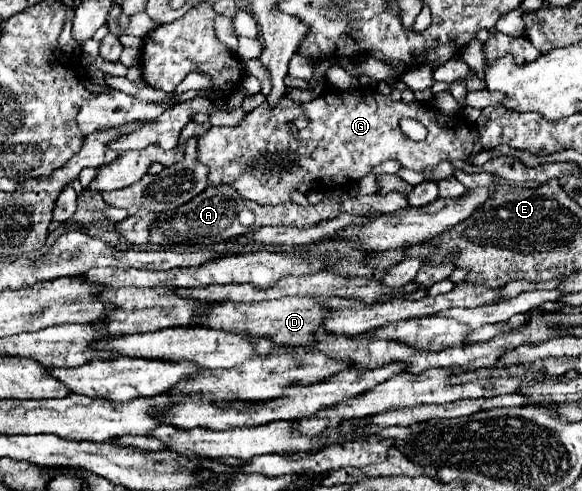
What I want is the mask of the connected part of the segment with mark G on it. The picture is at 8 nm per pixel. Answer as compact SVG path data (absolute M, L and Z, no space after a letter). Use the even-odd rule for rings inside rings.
M353 89L353 91L327 91L319 95L317 99L309 103L295 103L289 97L283 95L283 99L277 103L277 107L267 109L253 109L245 121L237 127L211 127L209 131L195 135L197 139L197 161L207 165L209 169L209 185L219 183L231 183L235 191L249 201L255 201L257 205L279 205L279 203L291 203L293 193L309 193L309 191L323 191L323 187L343 187L349 183L357 183L365 175L371 173L371 169L387 159L395 159L405 169L413 169L423 173L429 167L437 167L441 161L465 161L475 145L477 129L463 113L445 115L435 107L421 105L417 101L405 103L405 101L393 101L389 95L381 95L375 89ZM297 117L307 117L307 127L291 133L289 123L293 123ZM403 117L413 117L421 121L427 127L427 139L425 141L411 141L403 135L399 129L399 121Z

